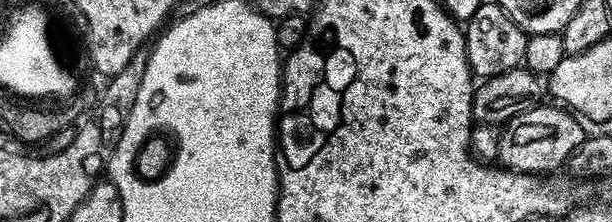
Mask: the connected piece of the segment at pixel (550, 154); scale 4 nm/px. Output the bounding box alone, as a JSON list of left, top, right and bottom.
[498,105,584,176]

